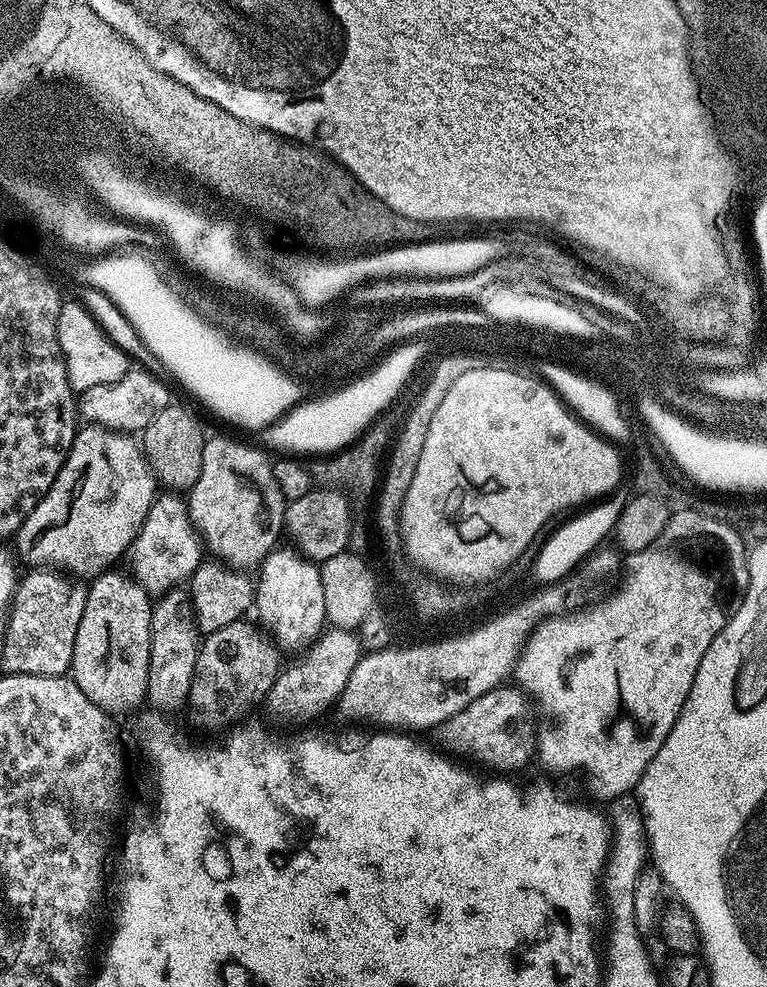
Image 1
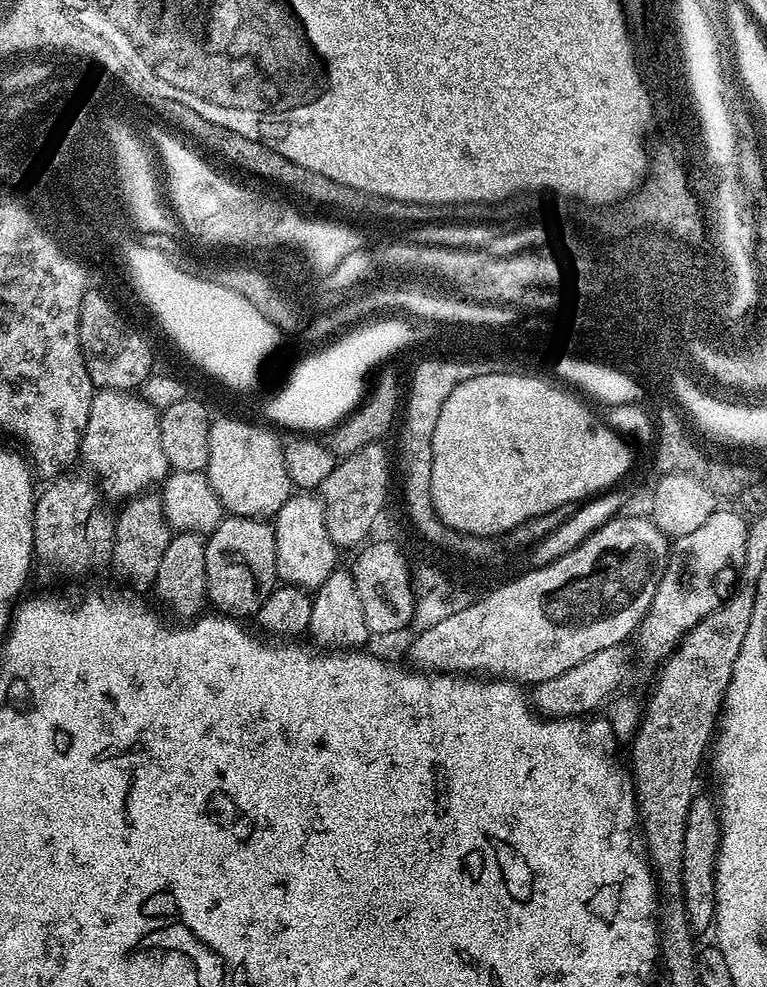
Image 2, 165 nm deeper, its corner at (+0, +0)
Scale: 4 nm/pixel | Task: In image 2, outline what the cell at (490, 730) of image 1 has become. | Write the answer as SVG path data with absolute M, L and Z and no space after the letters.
M620 646L598 650L598 654L578 662L578 666L558 674L558 678L535 685L530 692L531 703L545 718L574 718L598 707L603 700L611 701L628 676L628 656L624 650Z

